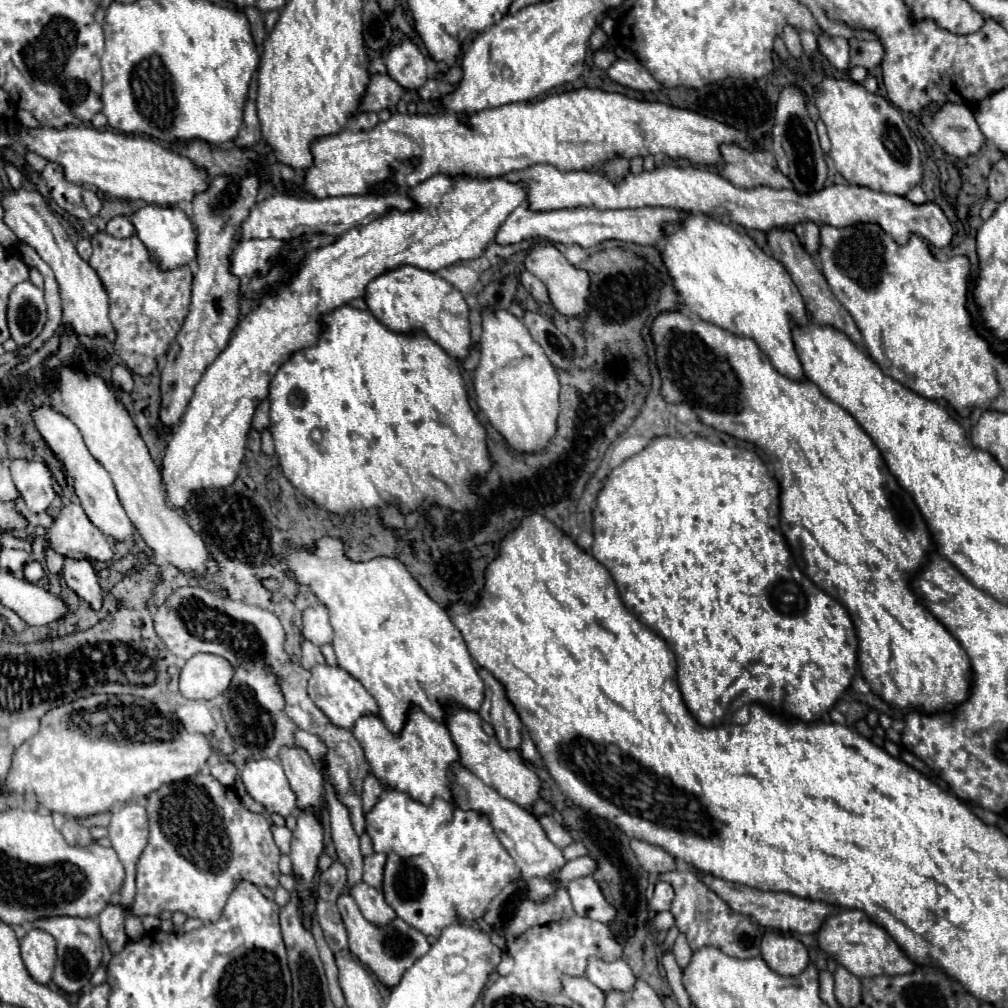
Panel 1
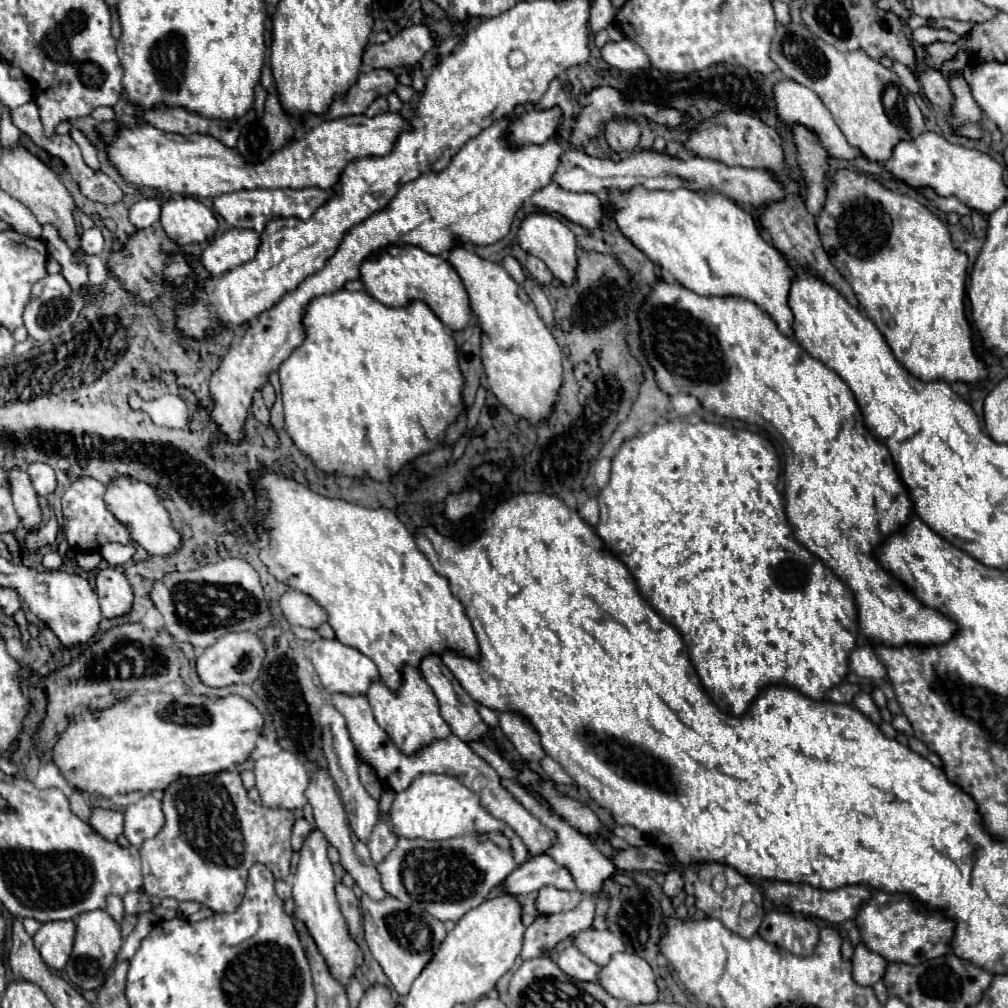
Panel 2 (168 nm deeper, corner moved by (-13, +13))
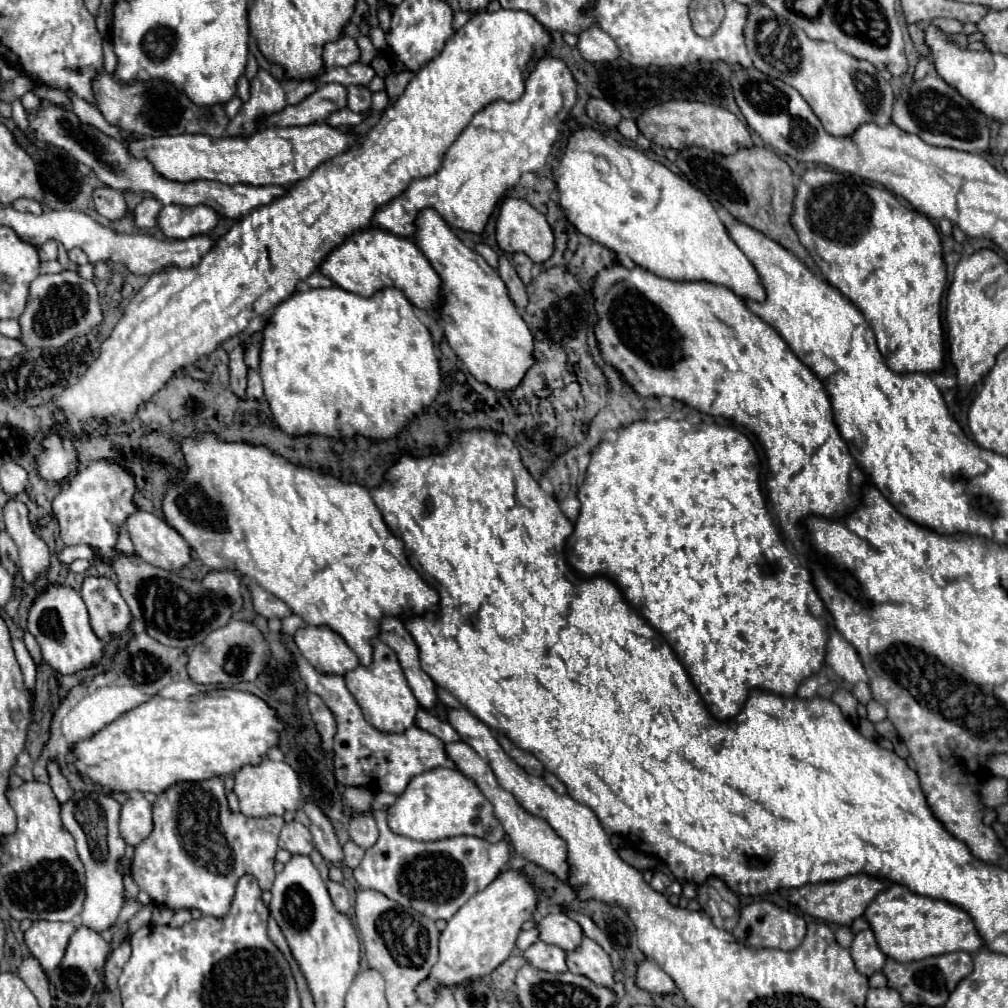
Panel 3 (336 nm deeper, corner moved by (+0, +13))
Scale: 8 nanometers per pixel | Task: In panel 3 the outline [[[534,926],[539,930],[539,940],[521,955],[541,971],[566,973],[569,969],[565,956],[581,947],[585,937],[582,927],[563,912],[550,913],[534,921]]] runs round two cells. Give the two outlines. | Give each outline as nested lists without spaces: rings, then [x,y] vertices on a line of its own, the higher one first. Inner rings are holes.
[[[553,912],[534,921],[539,930],[539,941],[557,945],[567,952],[574,952],[581,947],[585,933],[579,923],[567,917],[563,912]]]
[[[538,940],[537,943],[533,943],[532,946],[528,947],[526,951],[521,952],[521,955],[527,959],[530,965],[536,967],[536,969],[541,969],[541,971],[557,974],[566,973],[569,970],[565,960],[567,951],[557,945]]]

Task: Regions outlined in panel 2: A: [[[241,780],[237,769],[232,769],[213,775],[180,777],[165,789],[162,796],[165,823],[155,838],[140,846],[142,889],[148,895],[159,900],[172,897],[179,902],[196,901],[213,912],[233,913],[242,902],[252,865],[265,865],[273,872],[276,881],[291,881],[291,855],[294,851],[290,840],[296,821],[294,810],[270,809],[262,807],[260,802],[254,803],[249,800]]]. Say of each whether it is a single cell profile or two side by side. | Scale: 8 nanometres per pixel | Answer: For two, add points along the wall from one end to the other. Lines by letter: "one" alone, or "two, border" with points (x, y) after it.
A: one

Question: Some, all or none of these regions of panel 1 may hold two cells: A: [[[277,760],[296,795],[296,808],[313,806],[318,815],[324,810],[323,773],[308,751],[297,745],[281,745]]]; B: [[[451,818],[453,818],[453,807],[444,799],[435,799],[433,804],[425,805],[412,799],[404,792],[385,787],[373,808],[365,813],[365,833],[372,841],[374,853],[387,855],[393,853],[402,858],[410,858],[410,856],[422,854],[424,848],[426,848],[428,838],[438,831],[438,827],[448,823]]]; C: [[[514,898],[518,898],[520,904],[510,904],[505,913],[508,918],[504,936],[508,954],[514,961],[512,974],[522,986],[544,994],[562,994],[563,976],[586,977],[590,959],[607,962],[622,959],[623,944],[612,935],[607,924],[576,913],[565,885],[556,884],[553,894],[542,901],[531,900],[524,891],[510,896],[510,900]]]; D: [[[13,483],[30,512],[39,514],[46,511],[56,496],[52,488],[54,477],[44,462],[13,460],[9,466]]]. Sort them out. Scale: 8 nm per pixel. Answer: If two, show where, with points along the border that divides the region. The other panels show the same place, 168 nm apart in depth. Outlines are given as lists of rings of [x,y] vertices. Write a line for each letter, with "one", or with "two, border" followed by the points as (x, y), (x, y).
A: one
B: one
C: one
D: one

